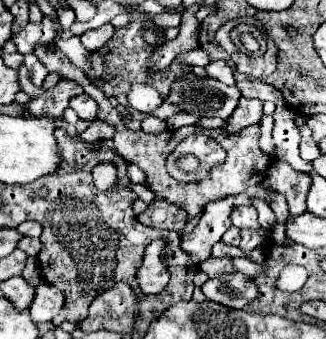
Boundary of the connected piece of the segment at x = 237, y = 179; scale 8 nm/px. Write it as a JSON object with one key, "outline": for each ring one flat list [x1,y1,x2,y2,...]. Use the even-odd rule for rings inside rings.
{"outline":[[41,45,39,49,35,49,35,55,45,63,45,67,53,73,59,73,63,75,65,79,73,79,75,83,79,83,83,87,83,91,93,97,99,105,99,119,107,119,109,123,115,125,115,137,113,137,113,147,115,147,115,153,121,155,125,161,135,161,135,165,145,173,145,185,155,193,157,199,165,199,177,207,183,207,185,213,189,217,197,217,199,211,205,207,205,203,209,201,215,201,219,197,225,197,225,195,237,195,237,193,243,193,249,185,257,185,265,179,265,173,267,173,267,167,273,163,273,159,269,159,269,155,265,155,259,147,259,139,261,139,261,127,259,125,251,125,247,127,245,131,241,131,239,135,223,135,221,129,201,129,201,127,181,127,181,129,175,129,175,131,163,131,159,135,151,135,151,133,145,133,145,131,127,131,127,127,123,125,123,121,119,119,119,113,117,109,109,103,107,95,103,91,97,91,97,87,93,87,93,83,89,83,87,75,73,67,69,63,69,59,59,51,51,51,47,53,45,51,45,45],[191,133,205,133,209,137,213,137,225,151,227,151,227,159,223,165,217,165,211,169,209,177,199,181,199,183,177,183,171,175,167,175,165,171,165,157,167,157,167,149,175,149,175,145,191,135]]}

